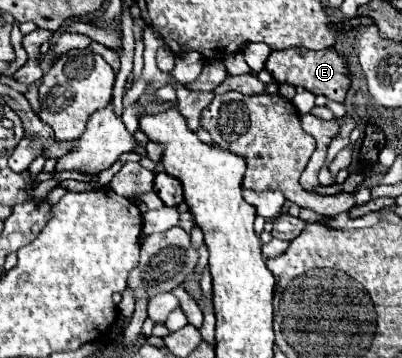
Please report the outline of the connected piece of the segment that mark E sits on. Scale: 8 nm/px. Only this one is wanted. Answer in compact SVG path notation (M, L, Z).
M288 49L288 51L272 51L268 61L266 61L266 67L264 67L274 83L282 85L282 83L288 83L288 85L302 85L306 91L314 93L314 95L324 95L332 101L338 101L342 103L344 101L344 95L350 87L350 79L348 79L348 69L346 69L346 61L334 51L334 49L322 49L322 51L312 51L312 49Z

